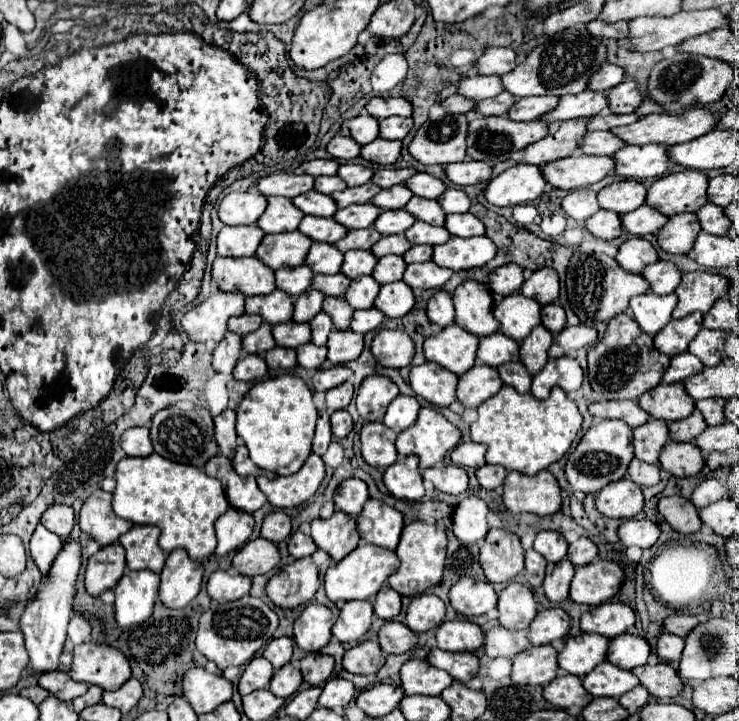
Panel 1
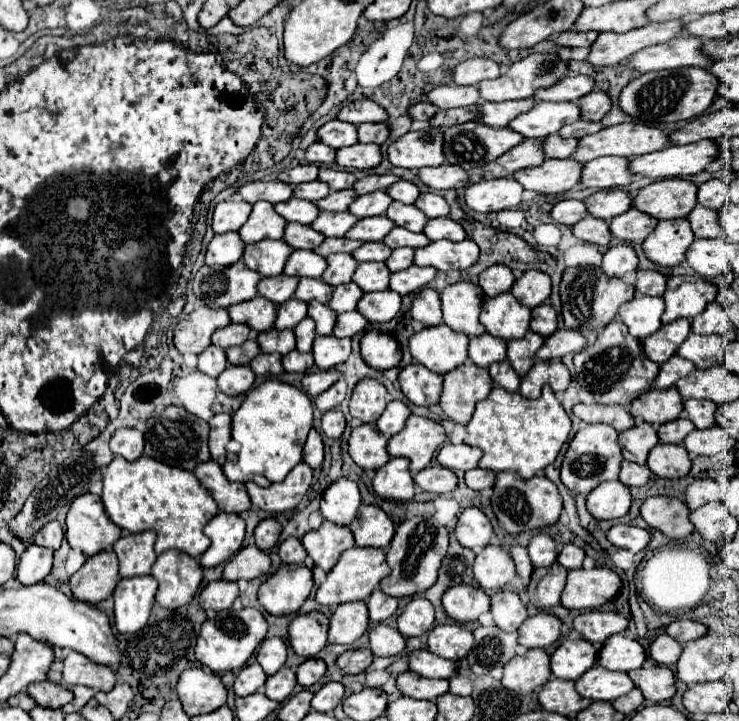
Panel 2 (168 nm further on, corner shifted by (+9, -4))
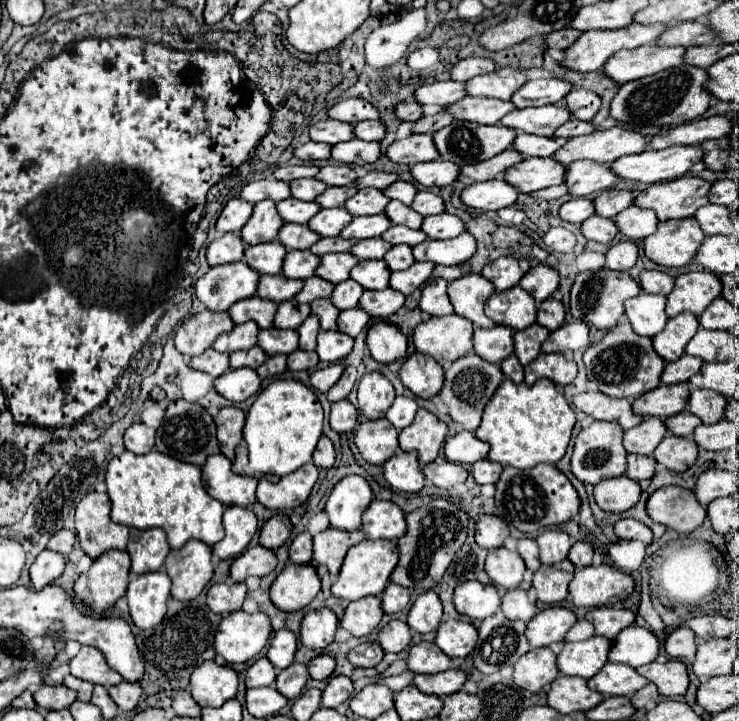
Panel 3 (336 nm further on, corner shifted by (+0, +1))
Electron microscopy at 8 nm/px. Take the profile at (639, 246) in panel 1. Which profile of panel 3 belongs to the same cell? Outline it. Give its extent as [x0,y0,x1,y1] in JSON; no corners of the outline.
[605,241,637,271]

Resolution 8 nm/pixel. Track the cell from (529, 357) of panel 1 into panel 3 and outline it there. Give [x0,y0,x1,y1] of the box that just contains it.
[513,323,549,365]

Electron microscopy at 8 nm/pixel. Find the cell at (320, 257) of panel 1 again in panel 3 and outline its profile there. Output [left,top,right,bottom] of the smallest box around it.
[283,251,319,279]

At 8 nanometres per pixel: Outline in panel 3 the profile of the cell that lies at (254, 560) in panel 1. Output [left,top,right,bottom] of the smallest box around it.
[231,545,277,583]

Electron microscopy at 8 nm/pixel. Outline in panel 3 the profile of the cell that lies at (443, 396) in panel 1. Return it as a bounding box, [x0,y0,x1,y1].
[399,351,445,399]

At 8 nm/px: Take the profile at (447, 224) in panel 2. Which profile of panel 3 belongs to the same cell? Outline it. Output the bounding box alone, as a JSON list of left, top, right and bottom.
[421,213,465,239]

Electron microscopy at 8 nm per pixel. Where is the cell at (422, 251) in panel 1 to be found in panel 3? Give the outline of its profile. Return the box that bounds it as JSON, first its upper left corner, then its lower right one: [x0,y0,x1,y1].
[383,245,413,271]

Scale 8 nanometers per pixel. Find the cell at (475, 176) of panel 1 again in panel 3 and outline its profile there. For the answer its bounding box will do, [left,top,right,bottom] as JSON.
[411,161,459,187]

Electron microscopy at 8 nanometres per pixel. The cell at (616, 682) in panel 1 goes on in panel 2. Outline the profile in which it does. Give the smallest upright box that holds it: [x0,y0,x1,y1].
[576,666,634,702]

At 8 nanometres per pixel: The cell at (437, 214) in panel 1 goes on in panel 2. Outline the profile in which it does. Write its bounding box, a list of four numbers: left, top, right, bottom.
[386,202,428,232]

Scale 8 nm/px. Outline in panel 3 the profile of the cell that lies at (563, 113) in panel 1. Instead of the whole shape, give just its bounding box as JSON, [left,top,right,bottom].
[501,103,569,135]

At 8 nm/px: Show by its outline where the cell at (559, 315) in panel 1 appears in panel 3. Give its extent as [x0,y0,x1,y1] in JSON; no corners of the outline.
[537,297,565,331]

